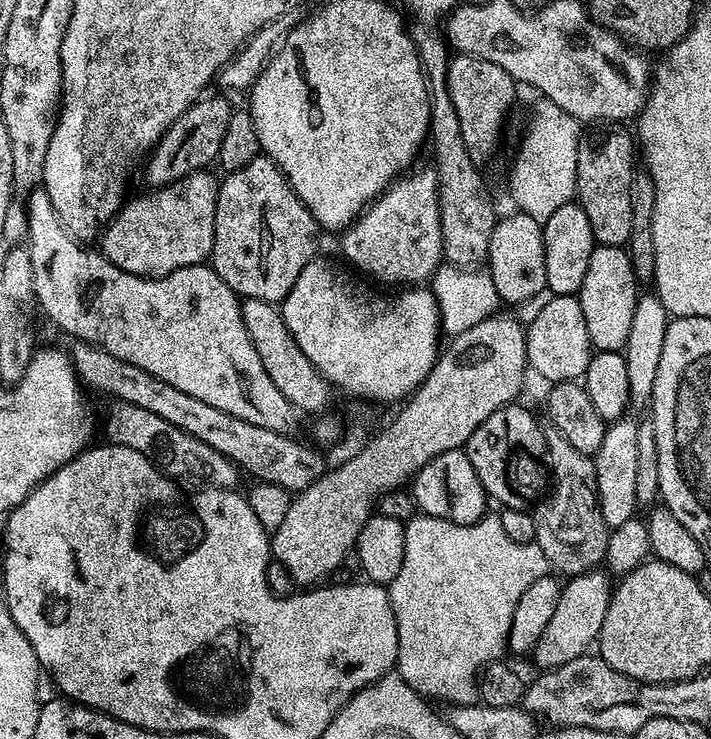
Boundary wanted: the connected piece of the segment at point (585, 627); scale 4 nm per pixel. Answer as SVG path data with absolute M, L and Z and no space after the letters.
M589 570L571 577L560 590L558 606L554 606L554 614L550 614L550 622L546 622L546 630L538 638L534 649L534 657L541 669L557 668L574 658L585 655L588 648L597 643L600 627L606 618L608 603L612 600L614 580L607 571Z

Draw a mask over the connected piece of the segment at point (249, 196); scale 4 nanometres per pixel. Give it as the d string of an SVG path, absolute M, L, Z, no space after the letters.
M258 155L242 170L227 173L219 181L218 202L214 210L214 246L210 257L210 267L216 271L218 278L230 286L237 296L244 300L265 300L279 305L290 294L294 282L298 282L298 274L317 255L316 219L306 210L306 206L294 194L288 185L282 170L266 155Z

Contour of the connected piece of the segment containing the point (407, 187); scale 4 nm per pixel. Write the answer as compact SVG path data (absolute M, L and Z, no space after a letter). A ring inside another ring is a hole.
M413 167L393 182L354 223L343 229L340 248L357 273L365 272L384 284L420 286L431 281L440 267L444 255L438 194L440 179L436 177L435 167L420 167Z

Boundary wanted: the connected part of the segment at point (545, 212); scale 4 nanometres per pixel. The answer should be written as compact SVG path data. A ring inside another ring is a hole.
M543 98L532 108L532 121L520 146L520 154L508 176L512 200L521 213L539 222L546 221L558 206L576 200L576 175L578 174L578 146L582 135L581 121L575 120L562 106Z

